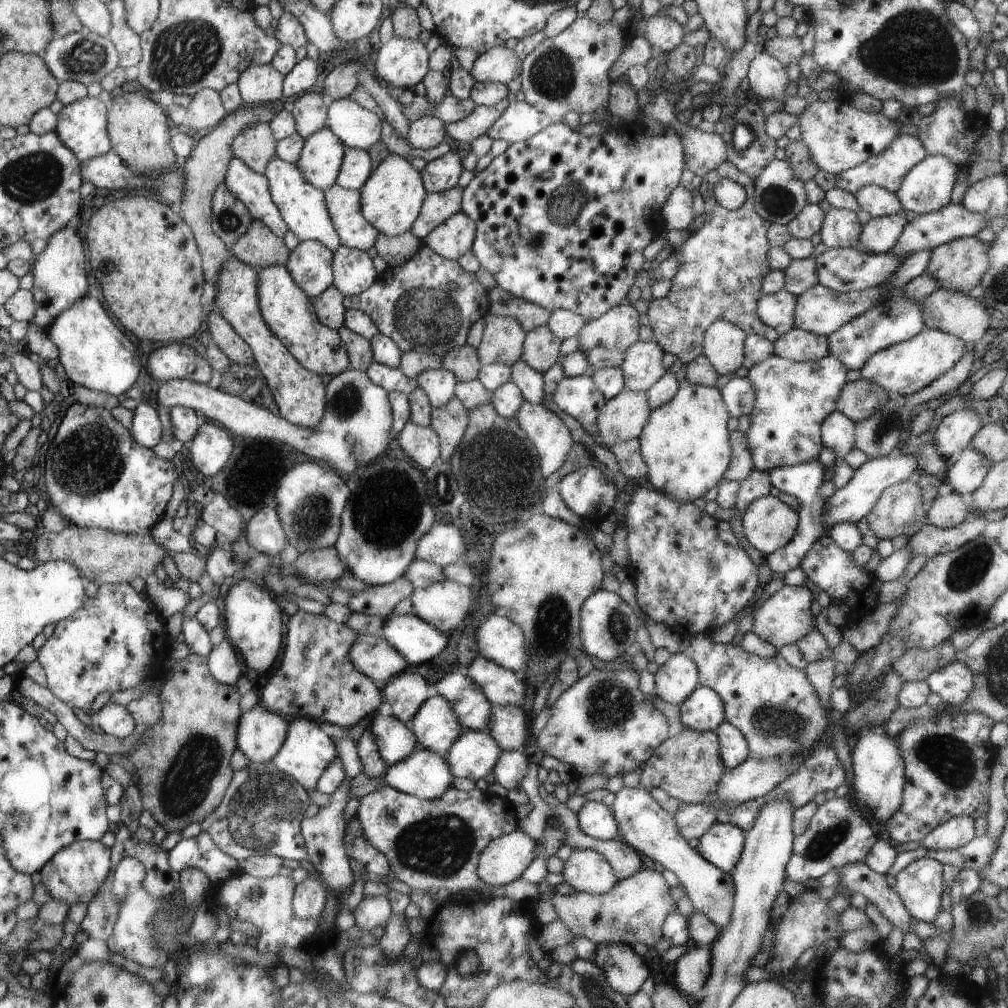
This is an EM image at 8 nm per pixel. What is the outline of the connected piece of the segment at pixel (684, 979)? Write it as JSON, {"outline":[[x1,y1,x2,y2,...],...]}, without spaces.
{"outline":[[689,945,687,952,675,962,673,984,686,994,696,994,707,984,712,970,712,952,706,947]]}

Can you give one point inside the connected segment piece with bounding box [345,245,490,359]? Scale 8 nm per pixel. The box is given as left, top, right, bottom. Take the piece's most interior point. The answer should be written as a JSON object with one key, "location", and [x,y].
{"location":[427,304]}

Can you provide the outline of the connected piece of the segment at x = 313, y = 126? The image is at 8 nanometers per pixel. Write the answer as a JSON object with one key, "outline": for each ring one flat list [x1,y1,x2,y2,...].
{"outline":[[308,92,285,106,294,118,296,133,304,141,327,126,329,100,324,95]]}

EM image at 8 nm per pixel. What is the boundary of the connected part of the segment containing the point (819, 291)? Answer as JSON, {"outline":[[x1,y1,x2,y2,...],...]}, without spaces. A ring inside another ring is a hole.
{"outline":[[818,284,797,297,795,327,818,334,818,336,829,336,854,318,860,317,860,314,867,313,872,309,872,306,876,306,876,302,884,300,888,296,888,292,890,292,890,288,886,288,884,285,859,292,840,293]]}

